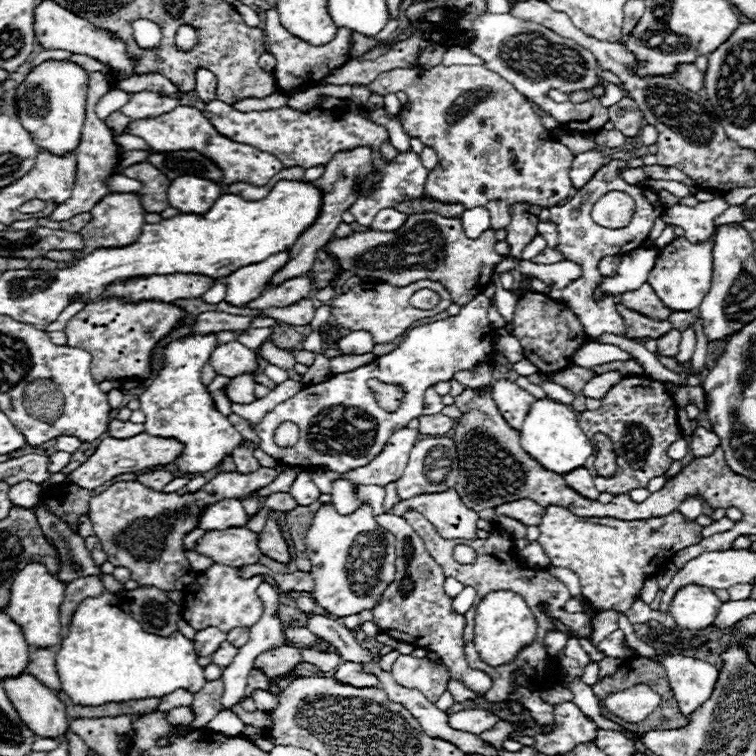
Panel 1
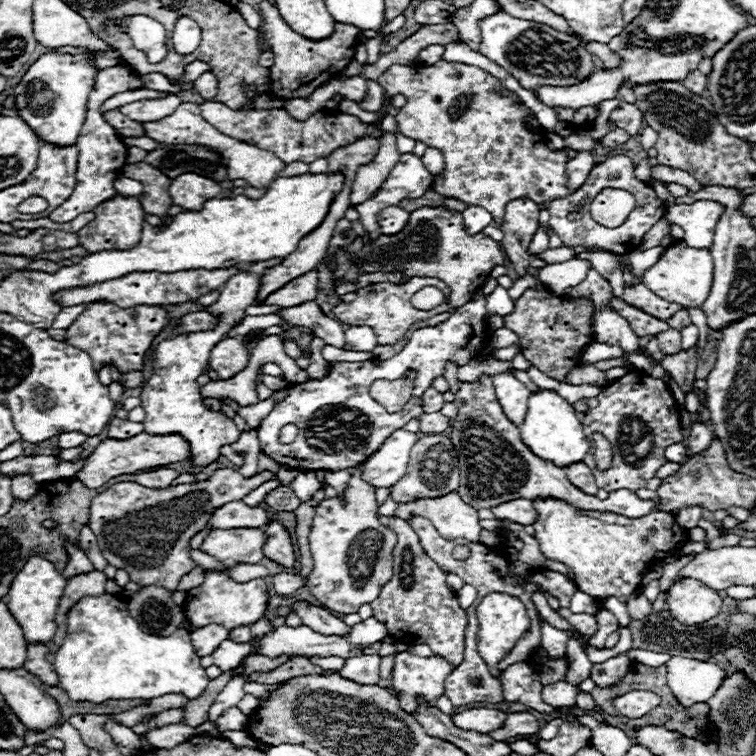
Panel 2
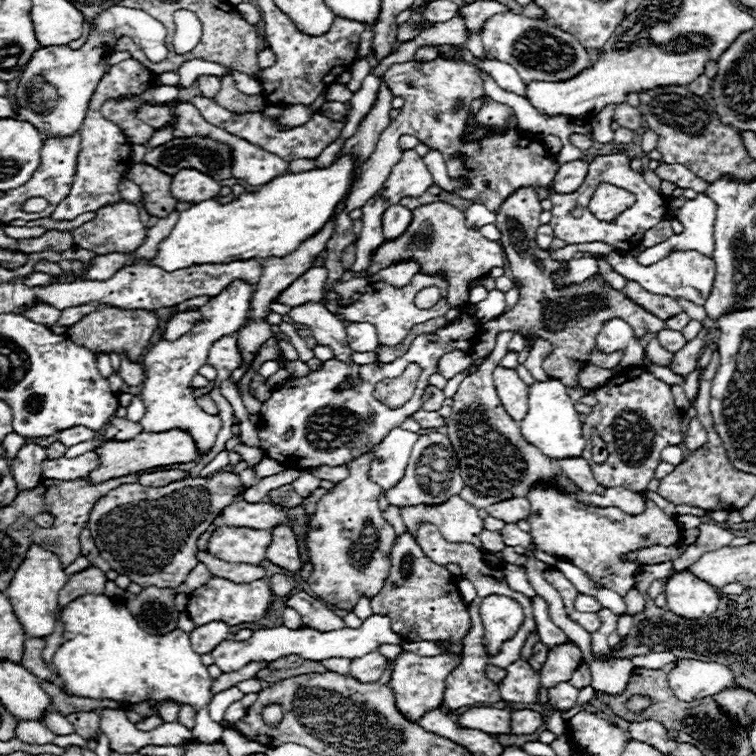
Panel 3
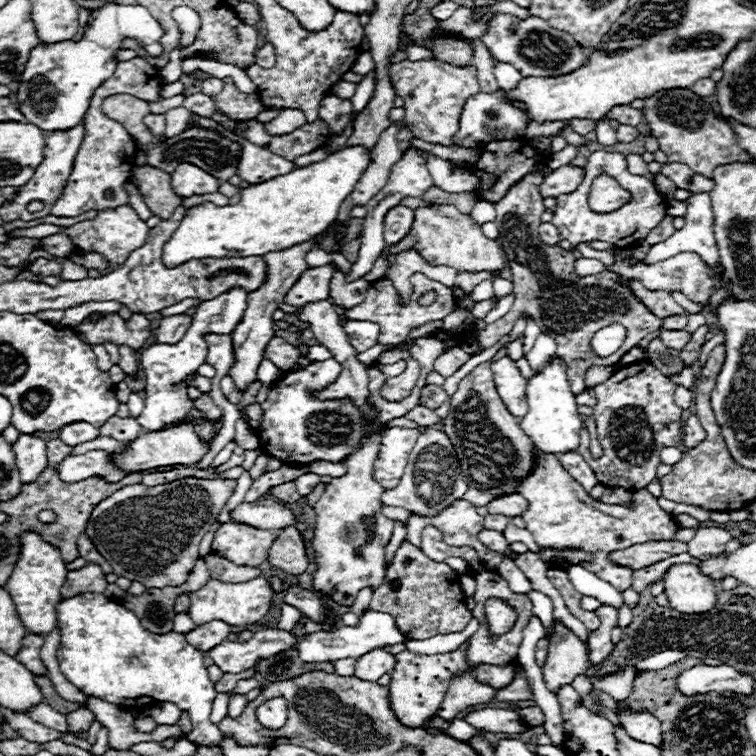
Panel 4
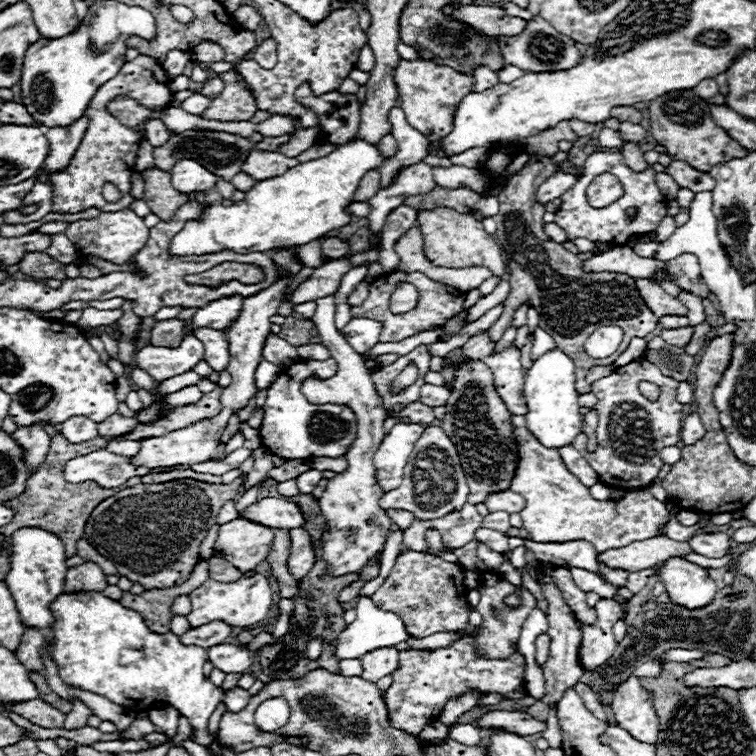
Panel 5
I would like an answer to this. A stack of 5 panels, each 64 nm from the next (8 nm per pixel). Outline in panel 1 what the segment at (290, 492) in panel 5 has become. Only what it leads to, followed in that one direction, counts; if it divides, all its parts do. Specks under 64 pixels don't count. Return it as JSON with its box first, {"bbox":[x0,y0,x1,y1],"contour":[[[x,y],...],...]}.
{"bbox":[264,492,296,512],"contour":[[[278,492],[278,494],[272,494],[272,496],[268,496],[264,500],[264,508],[268,508],[268,510],[280,510],[280,512],[290,512],[290,510],[296,508],[296,504],[288,496],[288,492]]]}

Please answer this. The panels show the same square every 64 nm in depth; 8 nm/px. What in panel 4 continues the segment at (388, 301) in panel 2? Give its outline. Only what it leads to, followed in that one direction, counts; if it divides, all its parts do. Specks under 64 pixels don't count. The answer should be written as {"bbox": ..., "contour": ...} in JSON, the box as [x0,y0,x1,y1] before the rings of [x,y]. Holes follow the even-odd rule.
{"bbox":[344,274,456,344],"contour":[[[414,274],[414,280],[412,280],[412,286],[414,286],[414,294],[410,298],[408,304],[402,304],[400,302],[400,296],[396,292],[396,288],[392,286],[390,280],[376,280],[370,284],[372,288],[368,290],[366,298],[362,304],[354,306],[354,308],[348,308],[344,314],[348,320],[372,320],[380,326],[380,344],[400,344],[406,340],[406,336],[410,334],[412,328],[416,326],[422,326],[426,322],[432,322],[432,320],[444,320],[452,310],[456,310],[456,300],[452,296],[452,290],[436,280],[430,280],[426,278],[424,274]],[[426,290],[434,290],[438,296],[436,296],[436,302],[432,306],[420,306],[418,304],[418,296],[422,296]]]}

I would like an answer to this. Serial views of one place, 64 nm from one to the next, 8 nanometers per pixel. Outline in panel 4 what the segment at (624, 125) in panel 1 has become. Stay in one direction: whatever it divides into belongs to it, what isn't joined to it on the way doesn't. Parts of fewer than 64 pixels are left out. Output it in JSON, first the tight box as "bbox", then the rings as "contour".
{"bbox":[608,106,642,126],"contour":[[[616,106],[608,112],[608,116],[612,120],[618,120],[620,124],[628,124],[628,126],[638,126],[642,122],[642,110],[630,108],[630,106]]]}

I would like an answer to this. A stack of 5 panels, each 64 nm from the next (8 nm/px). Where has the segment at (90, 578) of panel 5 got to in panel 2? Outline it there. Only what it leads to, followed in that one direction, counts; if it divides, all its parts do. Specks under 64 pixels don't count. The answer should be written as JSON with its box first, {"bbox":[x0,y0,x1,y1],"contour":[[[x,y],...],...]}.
{"bbox":[52,570,106,654],"contour":[[[98,570],[94,572],[88,572],[88,574],[80,574],[80,576],[74,576],[68,580],[66,584],[66,590],[64,590],[64,596],[60,598],[60,604],[58,604],[58,612],[56,612],[56,622],[58,622],[58,632],[54,636],[54,642],[52,642],[52,654],[56,652],[56,648],[60,646],[62,638],[66,636],[66,616],[70,612],[70,608],[84,596],[100,596],[106,592],[106,576]]]}

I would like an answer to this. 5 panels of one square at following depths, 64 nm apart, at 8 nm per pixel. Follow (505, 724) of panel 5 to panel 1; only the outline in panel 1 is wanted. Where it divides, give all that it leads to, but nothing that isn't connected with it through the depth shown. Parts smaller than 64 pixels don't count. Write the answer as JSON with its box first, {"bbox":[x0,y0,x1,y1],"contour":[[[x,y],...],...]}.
{"bbox":[448,708,498,734],"contour":[[[474,708],[474,710],[460,710],[448,716],[448,724],[456,730],[462,732],[472,732],[472,734],[480,734],[488,728],[492,728],[498,722],[498,716],[494,716],[490,710],[482,710],[482,708]]]}

